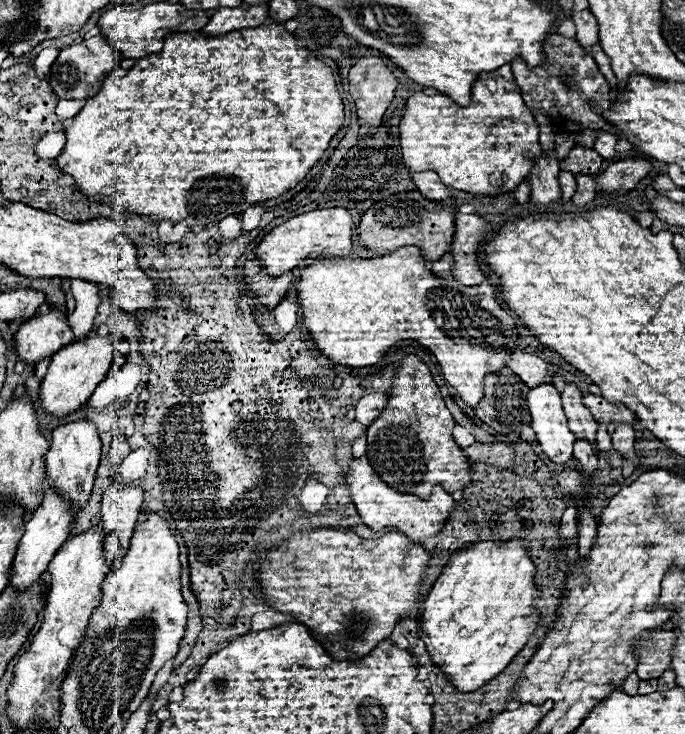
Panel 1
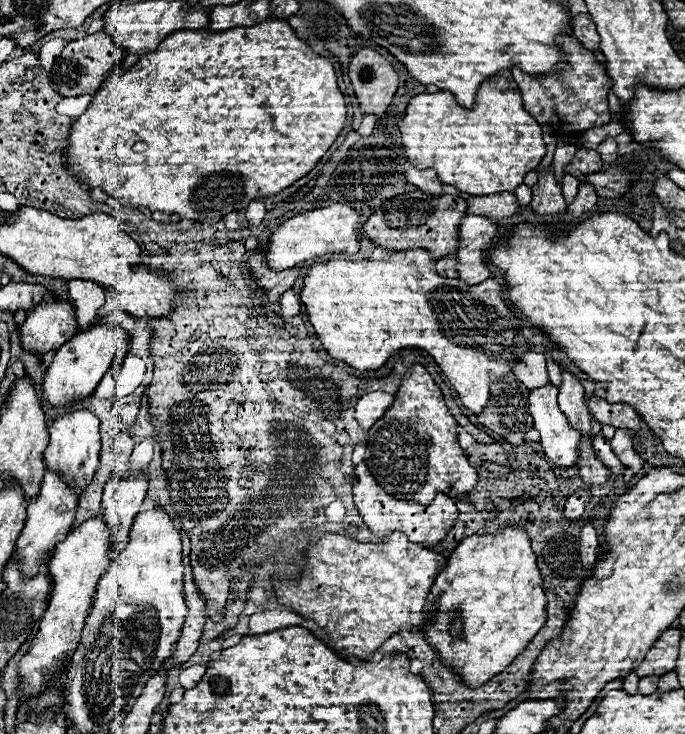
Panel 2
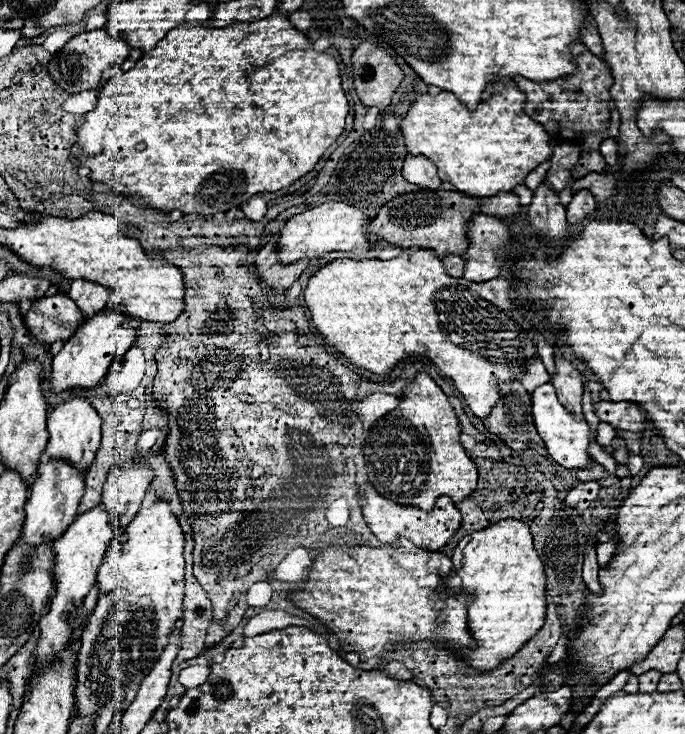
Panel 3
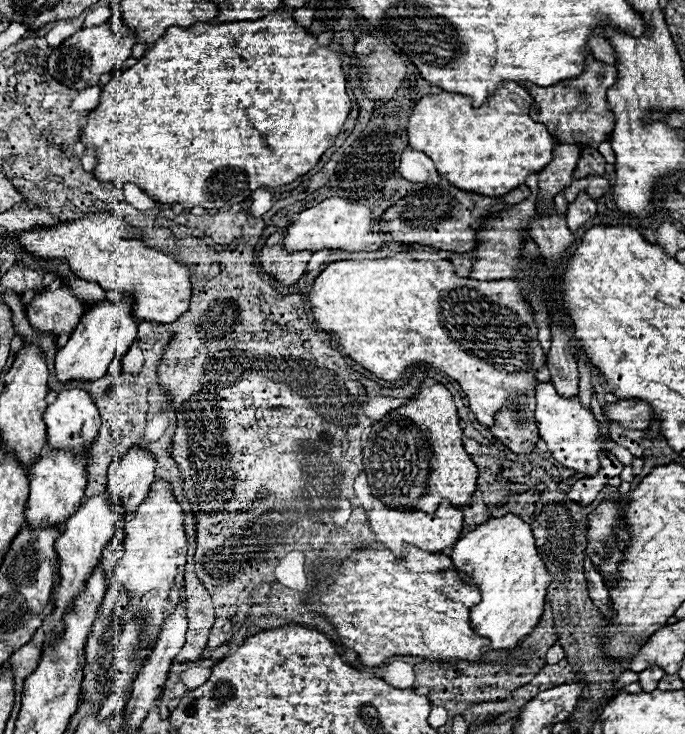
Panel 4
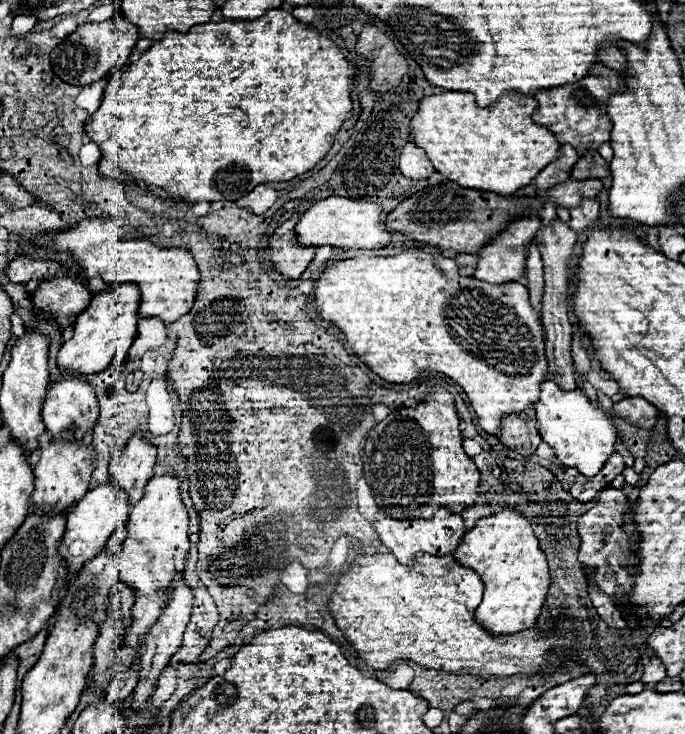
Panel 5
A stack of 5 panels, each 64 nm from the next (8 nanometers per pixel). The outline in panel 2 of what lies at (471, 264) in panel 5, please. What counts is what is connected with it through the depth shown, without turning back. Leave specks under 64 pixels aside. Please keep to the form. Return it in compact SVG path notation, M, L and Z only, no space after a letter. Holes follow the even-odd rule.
M444 256L444 258L436 260L436 270L438 270L442 276L448 276L448 278L458 278L456 264L458 264L458 260L456 260L454 256Z

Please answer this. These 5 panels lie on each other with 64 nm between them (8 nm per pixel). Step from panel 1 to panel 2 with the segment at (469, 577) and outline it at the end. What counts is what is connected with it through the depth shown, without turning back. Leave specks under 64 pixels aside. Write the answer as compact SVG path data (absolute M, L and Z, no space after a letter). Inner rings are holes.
M504 528L496 536L470 536L462 540L450 554L448 564L434 580L434 586L426 600L426 612L430 614L424 640L438 654L438 658L452 668L468 688L480 688L492 676L502 672L522 650L532 636L546 622L546 596L542 590L542 576L536 566L536 556L530 548L530 538L522 528ZM460 618L462 638L451 636L452 619Z

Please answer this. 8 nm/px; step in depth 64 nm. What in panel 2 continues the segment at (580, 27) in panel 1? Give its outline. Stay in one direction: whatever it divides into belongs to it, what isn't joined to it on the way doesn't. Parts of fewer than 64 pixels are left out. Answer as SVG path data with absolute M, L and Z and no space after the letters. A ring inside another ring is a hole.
M586 12L576 14L574 20L572 20L572 28L574 28L574 36L582 42L584 48L588 48L588 50L598 50L600 36L598 36L598 32L596 32L596 24L592 22L590 14L586 14Z

